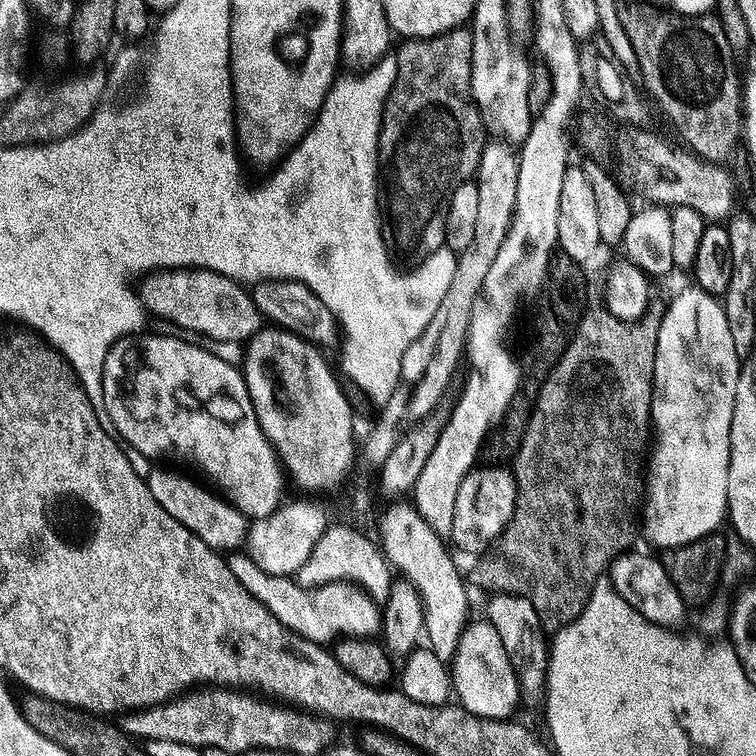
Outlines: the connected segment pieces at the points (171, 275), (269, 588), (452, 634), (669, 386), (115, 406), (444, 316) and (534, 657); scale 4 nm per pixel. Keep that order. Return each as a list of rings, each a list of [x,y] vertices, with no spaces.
[[[173,268],[166,272],[153,272],[143,277],[138,291],[144,303],[145,313],[157,320],[165,320],[194,330],[217,342],[232,342],[247,345],[266,327],[265,316],[254,306],[251,291],[236,280],[217,272],[201,268]]]
[[[231,553],[227,561],[238,582],[266,606],[278,622],[308,641],[328,646],[345,638],[373,639],[381,633],[382,614],[377,603],[355,585],[339,582],[316,589],[302,589],[295,579],[266,574],[247,553]]]
[[[396,514],[394,522],[388,523],[388,538],[382,542],[383,551],[387,559],[397,568],[400,567],[405,577],[420,592],[420,597],[424,604],[424,625],[427,628],[426,640],[431,650],[442,661],[448,662],[456,655],[459,648],[460,636],[470,624],[468,618],[468,592],[464,589],[464,580],[460,577],[460,572],[456,569],[454,561],[448,557],[448,552],[444,549],[445,541],[434,533],[427,526],[424,519],[417,515],[403,516]]]
[[[696,332],[672,333],[668,338],[657,335],[654,340],[652,423],[655,442],[648,466],[642,532],[643,535],[645,532],[650,543],[668,548],[667,550],[695,546],[707,541],[708,535],[723,520],[725,523],[728,516],[729,474],[732,465],[731,430],[740,380],[720,380],[720,372],[716,372],[716,368],[712,368],[712,360],[708,360],[708,348],[712,348],[712,344],[704,344],[704,336],[696,336]]]
[[[137,334],[128,336],[125,340],[120,340],[112,347],[104,363],[102,383],[105,391],[104,408],[106,413],[108,412],[109,418],[116,423],[117,429],[115,428],[115,431],[118,433],[119,439],[129,449],[137,448],[144,456],[177,456],[180,460],[189,460],[190,463],[197,464],[217,484],[215,487],[222,493],[223,499],[227,500],[229,504],[233,504],[243,516],[248,517],[249,521],[255,522],[270,518],[285,503],[285,469],[280,463],[280,456],[276,452],[276,447],[268,441],[262,426],[258,422],[258,414],[254,410],[254,402],[250,398],[248,383],[244,380],[244,373],[239,367],[222,362],[222,359],[216,358],[214,354],[199,349],[198,346],[187,345],[186,342],[179,341],[177,338],[160,337],[153,334]]]
[[[501,140],[489,141],[484,148],[482,162],[476,175],[479,186],[477,225],[474,228],[474,242],[467,251],[459,255],[458,270],[446,299],[438,314],[426,331],[407,350],[400,371],[401,384],[381,409],[380,420],[373,428],[365,446],[362,458],[380,468],[401,443],[409,428],[425,423],[447,392],[460,362],[467,353],[469,326],[472,308],[486,282],[490,268],[502,250],[512,220],[516,215],[519,190],[520,161],[517,151]]]
[[[496,594],[493,596],[496,597],[488,604],[488,616],[486,616],[487,623],[492,624],[494,630],[498,630],[498,635],[502,638],[502,643],[505,646],[506,653],[509,655],[510,662],[519,671],[520,695],[523,703],[525,705],[536,704],[539,700],[541,703],[541,701],[545,699],[546,689],[548,687],[550,644],[547,639],[544,641],[545,633],[541,631],[542,625],[540,623],[540,616],[534,610],[534,606],[531,602],[524,599],[522,596],[513,596],[511,594]]]

